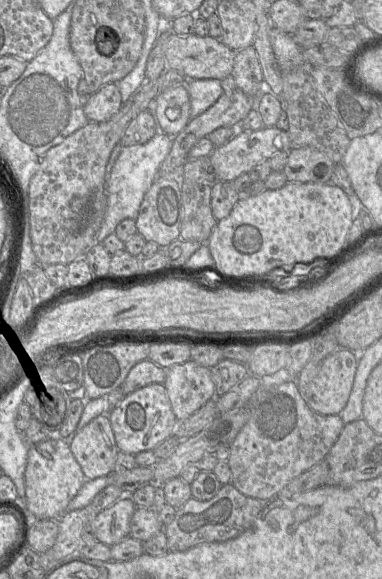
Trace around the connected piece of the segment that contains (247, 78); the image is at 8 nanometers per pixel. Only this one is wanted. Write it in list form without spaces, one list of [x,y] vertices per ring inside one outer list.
[[[253,46],[236,51],[231,74],[237,89],[258,99],[264,90],[264,79],[258,55]]]

